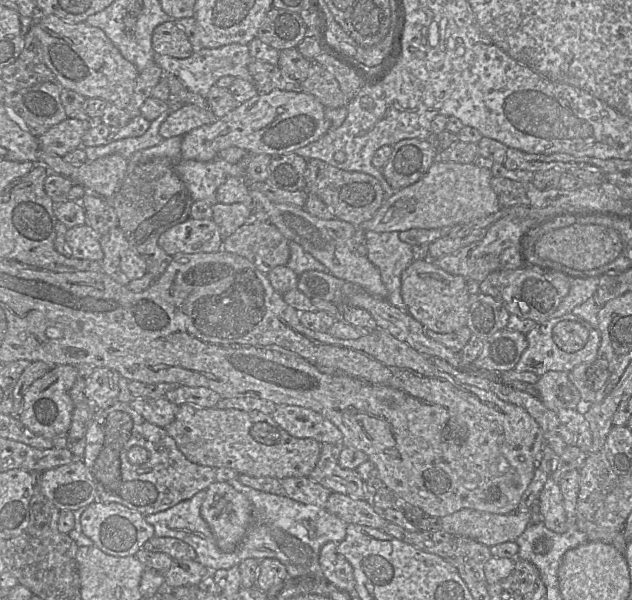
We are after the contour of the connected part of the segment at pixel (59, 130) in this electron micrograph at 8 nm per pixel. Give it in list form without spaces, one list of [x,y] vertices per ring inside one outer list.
[[[67,117],[38,137],[41,147],[47,153],[60,157],[82,147],[82,137],[94,121]]]

